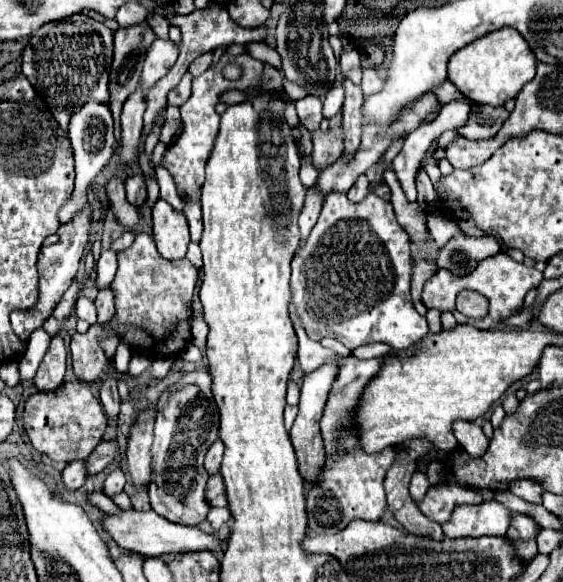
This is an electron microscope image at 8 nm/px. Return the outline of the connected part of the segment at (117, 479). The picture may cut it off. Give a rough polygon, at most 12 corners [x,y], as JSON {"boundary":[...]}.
{"boundary":[[115,469],[105,479],[105,495],[121,493],[125,473]]}

